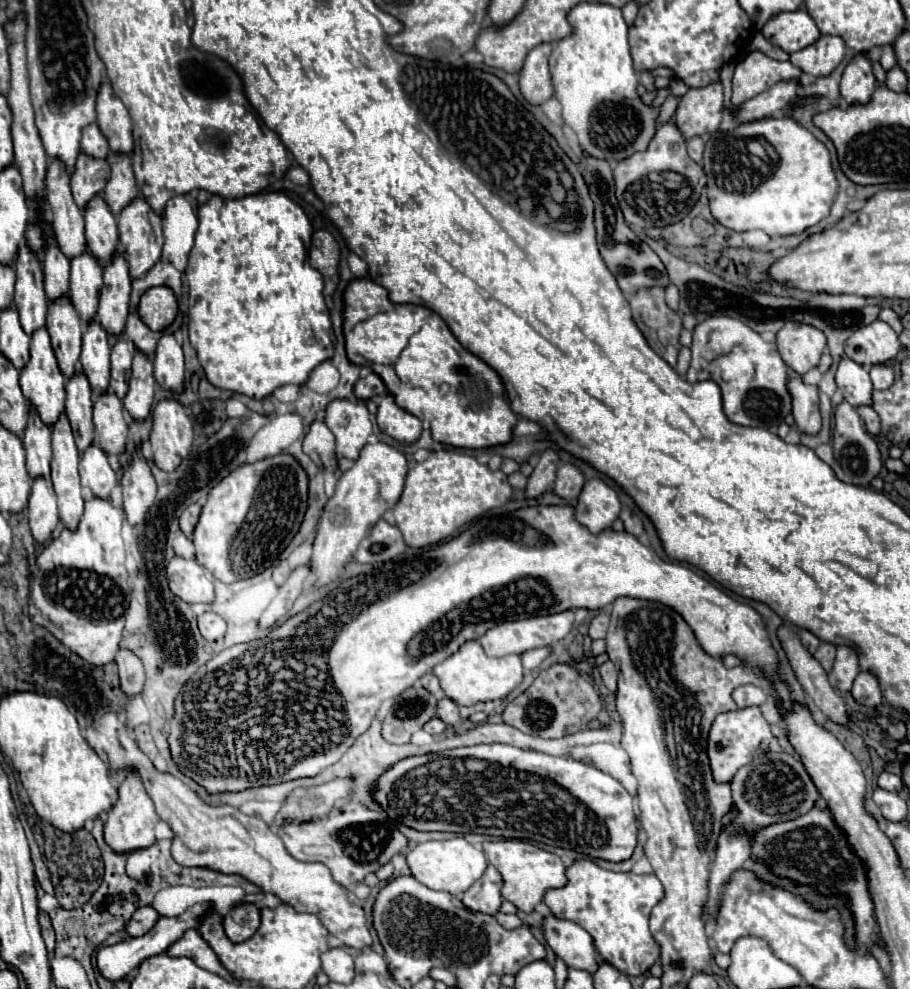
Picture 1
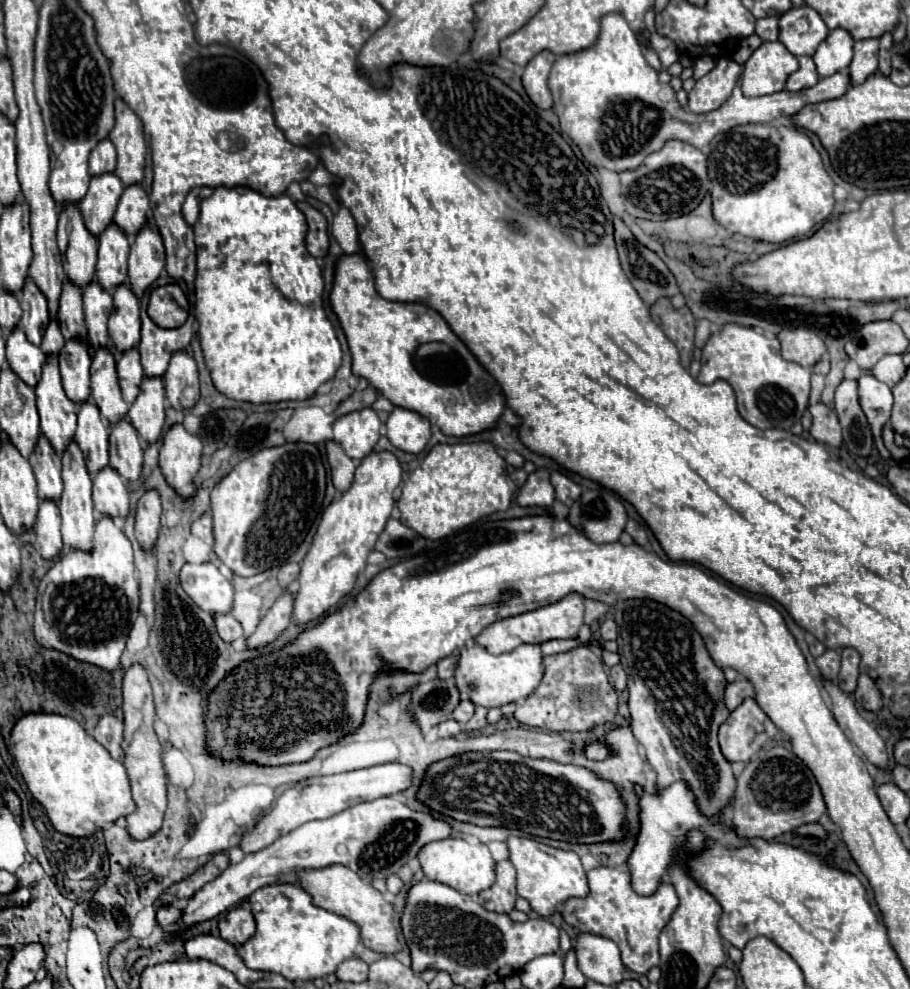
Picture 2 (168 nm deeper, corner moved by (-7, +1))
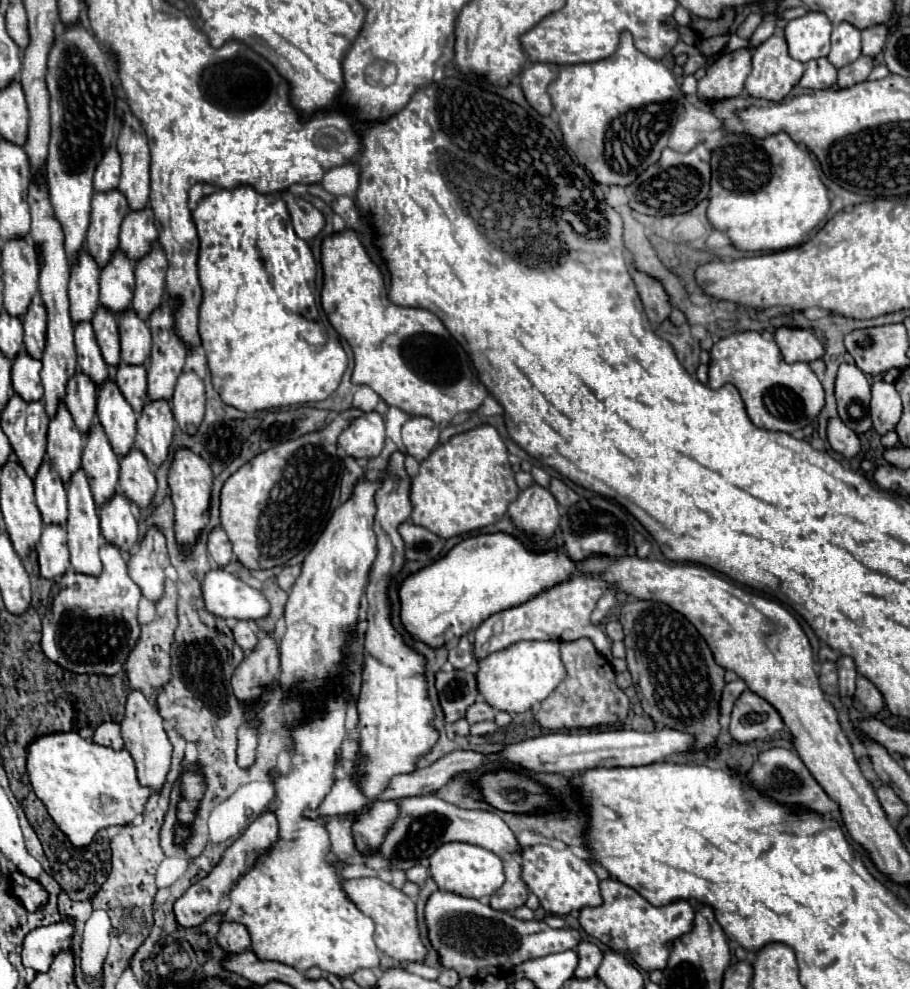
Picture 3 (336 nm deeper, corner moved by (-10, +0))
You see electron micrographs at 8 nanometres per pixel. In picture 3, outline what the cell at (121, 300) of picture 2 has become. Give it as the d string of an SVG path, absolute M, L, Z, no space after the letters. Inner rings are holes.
M127 309L125 313L119 315L119 335L121 335L121 363L127 365L145 363L151 353L151 331L133 309Z

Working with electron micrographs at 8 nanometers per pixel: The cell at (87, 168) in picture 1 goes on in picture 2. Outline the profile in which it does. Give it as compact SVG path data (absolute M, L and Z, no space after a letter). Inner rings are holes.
M114 172L92 176L86 196L78 202L86 228L98 236L114 218L118 198L124 190L122 180Z

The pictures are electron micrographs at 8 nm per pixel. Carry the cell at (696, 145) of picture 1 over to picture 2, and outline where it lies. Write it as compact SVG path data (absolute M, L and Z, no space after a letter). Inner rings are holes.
M622 14L602 16L600 34L594 46L558 56L548 80L554 96L554 112L560 118L562 132L578 144L590 164L604 166L614 172L638 168L648 154L660 150L670 138L684 140L702 150L716 134L728 132L735 126L750 122L770 124L778 118L798 114L808 104L840 98L848 84L848 76L836 72L828 78L820 78L816 86L800 92L776 92L772 96L746 98L739 81L720 110L692 114L680 108L670 84L658 82L658 74L646 64L636 34Z

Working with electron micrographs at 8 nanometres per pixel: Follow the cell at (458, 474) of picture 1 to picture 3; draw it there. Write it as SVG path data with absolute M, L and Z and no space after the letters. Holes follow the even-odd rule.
M479 425L453 435L421 461L421 469L411 481L411 521L449 539L497 523L517 495L519 487L501 435L493 425Z

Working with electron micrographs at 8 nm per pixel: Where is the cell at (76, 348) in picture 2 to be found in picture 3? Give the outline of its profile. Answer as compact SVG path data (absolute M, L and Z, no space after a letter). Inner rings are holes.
M75 373L67 383L65 407L83 435L87 435L95 423L95 403L97 403L95 383L87 375Z

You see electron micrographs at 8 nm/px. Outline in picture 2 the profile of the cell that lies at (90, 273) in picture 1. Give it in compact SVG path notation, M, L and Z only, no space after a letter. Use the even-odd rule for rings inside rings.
M96 280L84 286L84 320L88 328L88 340L92 346L108 346L106 320L112 312L112 294L104 290Z

